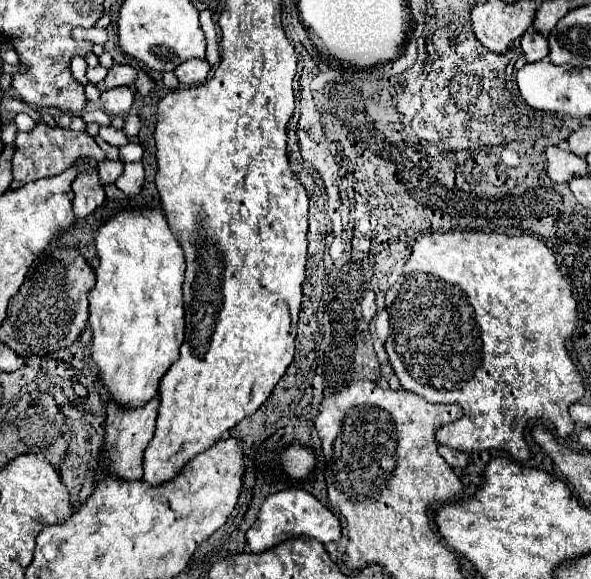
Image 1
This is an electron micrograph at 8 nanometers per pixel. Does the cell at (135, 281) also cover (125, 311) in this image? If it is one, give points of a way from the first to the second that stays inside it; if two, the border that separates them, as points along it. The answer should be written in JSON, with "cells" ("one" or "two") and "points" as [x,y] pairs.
{"cells":"one","points":[[125,308]]}

